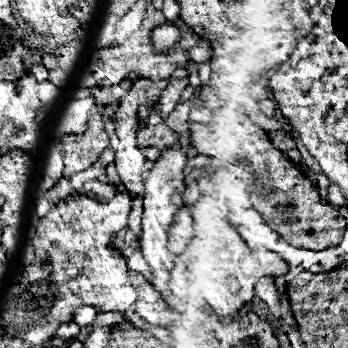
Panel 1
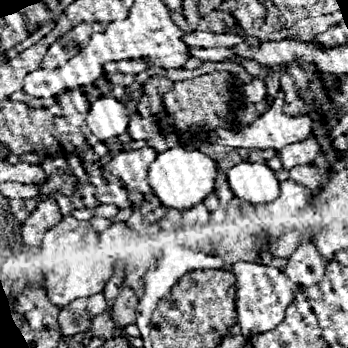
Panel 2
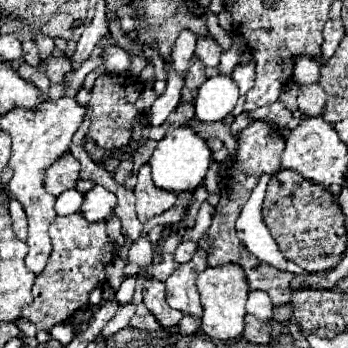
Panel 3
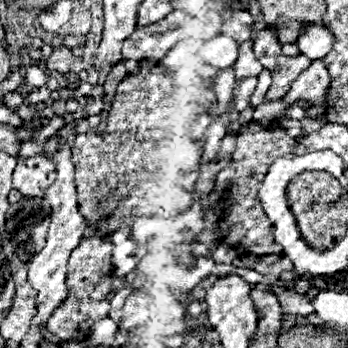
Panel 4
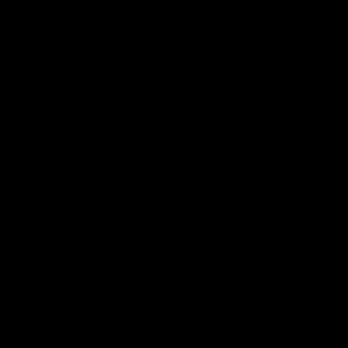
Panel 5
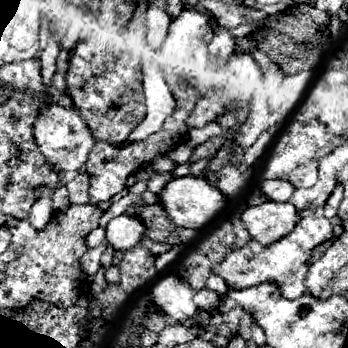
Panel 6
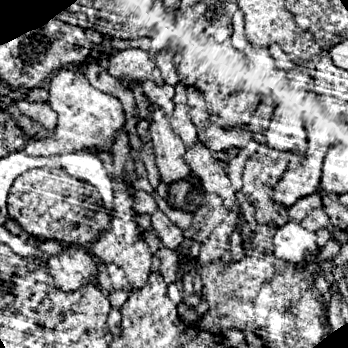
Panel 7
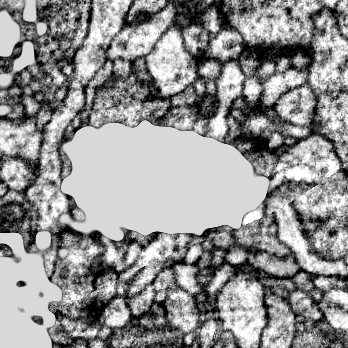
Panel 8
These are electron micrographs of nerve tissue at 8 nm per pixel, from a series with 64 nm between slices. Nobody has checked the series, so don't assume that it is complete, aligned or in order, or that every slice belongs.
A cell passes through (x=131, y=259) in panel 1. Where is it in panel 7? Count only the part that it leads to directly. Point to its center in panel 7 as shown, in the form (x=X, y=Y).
(x=161, y=96)

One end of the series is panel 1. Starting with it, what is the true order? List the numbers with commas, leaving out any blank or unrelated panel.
1, 7, 6, 3, 2, 8, 4

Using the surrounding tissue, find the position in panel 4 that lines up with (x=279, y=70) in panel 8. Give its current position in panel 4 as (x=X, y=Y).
(x=293, y=52)

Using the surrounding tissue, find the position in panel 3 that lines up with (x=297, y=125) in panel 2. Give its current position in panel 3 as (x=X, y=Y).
(x=183, y=35)

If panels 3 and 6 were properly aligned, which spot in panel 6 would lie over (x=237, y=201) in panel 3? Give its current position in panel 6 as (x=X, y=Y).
(x=157, y=134)

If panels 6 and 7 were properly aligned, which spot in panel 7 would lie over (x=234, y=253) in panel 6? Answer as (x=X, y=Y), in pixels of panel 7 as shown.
(x=290, y=169)

